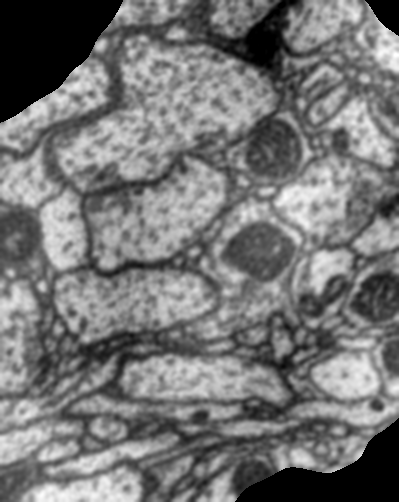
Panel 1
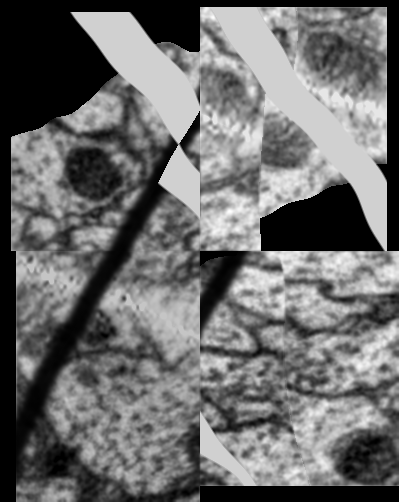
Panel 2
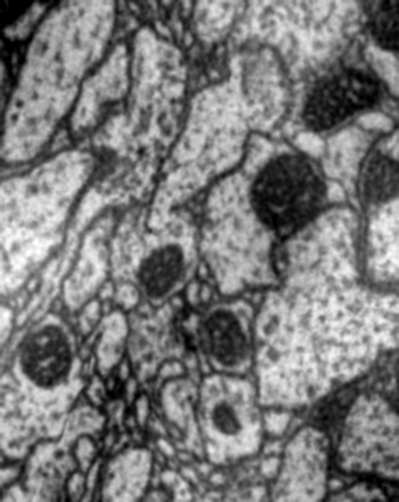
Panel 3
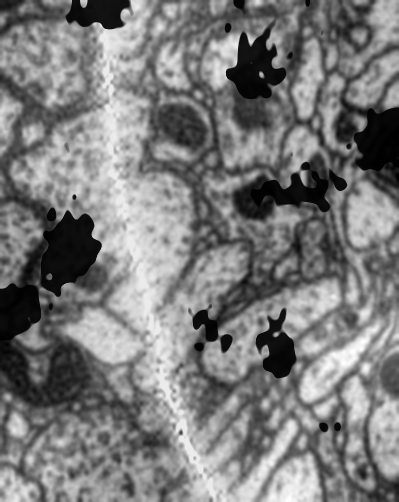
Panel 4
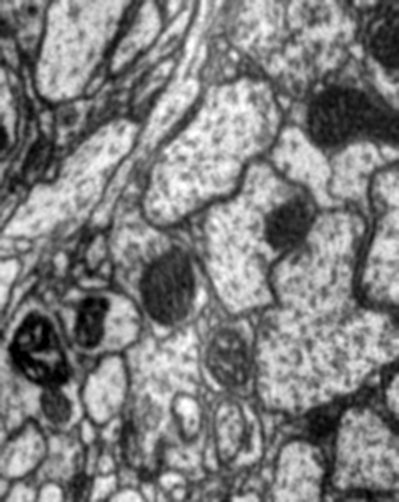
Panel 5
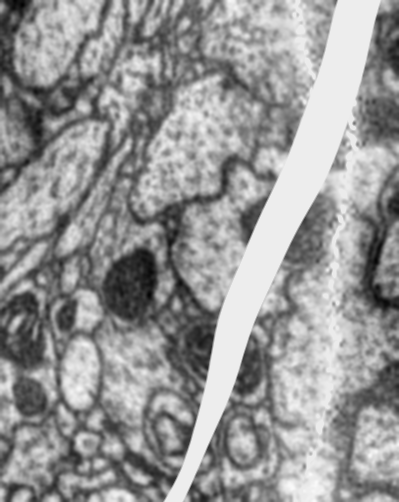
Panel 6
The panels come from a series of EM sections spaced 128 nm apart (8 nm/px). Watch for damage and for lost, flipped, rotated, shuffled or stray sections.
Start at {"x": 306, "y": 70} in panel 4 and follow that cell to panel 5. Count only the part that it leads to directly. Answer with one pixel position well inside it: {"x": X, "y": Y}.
{"x": 105, "y": 394}

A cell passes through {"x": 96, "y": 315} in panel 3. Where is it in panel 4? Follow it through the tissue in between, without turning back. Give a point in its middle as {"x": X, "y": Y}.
{"x": 285, "y": 266}

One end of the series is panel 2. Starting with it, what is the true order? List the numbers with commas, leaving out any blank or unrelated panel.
2, 3, 6, 5, 1, 4

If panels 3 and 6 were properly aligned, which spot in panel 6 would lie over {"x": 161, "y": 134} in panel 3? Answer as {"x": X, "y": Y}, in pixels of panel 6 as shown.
{"x": 146, "y": 113}

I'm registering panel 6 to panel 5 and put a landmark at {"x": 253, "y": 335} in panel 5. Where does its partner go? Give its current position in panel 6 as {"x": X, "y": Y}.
{"x": 268, "y": 342}

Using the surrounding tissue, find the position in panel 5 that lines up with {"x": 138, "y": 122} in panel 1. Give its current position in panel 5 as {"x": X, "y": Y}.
{"x": 331, "y": 292}

